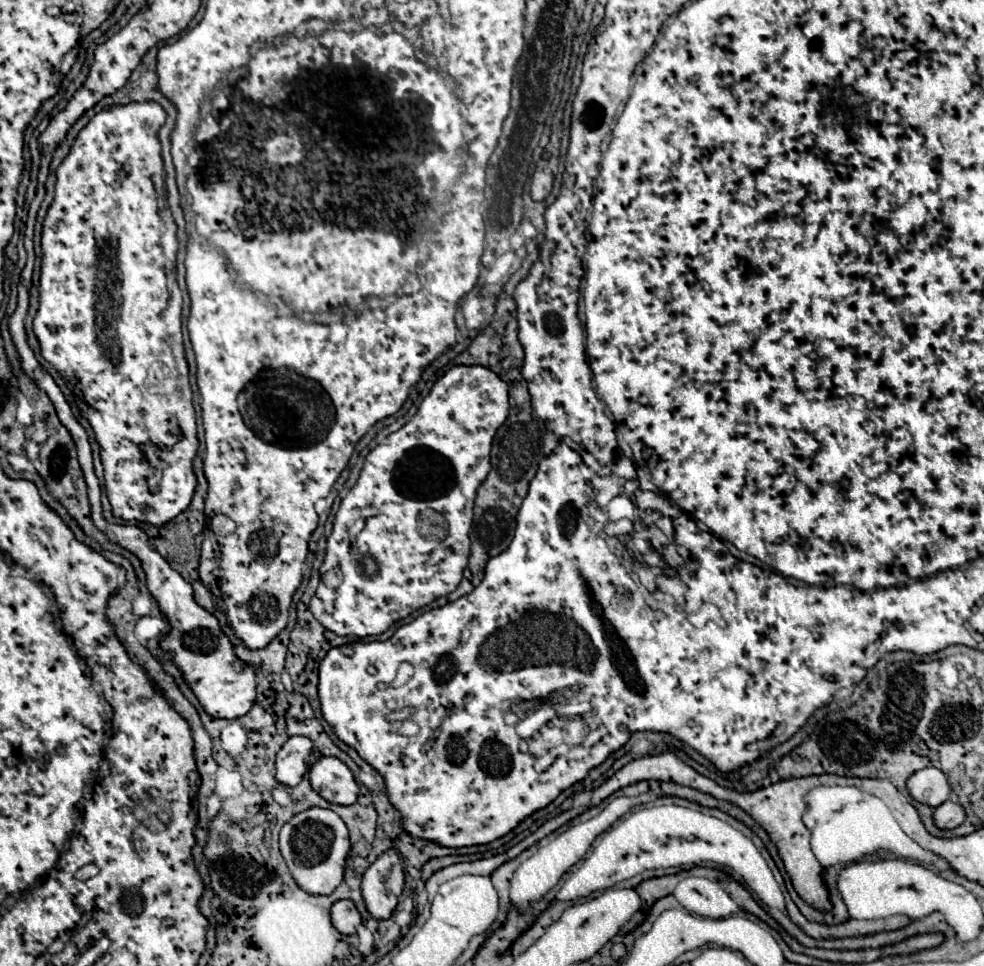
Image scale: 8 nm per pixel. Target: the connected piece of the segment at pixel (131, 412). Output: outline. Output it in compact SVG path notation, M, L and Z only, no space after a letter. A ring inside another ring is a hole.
M130 101L126 105L108 105L98 111L90 123L78 133L68 155L56 169L56 189L54 201L48 209L48 215L42 225L42 267L40 267L40 307L34 317L34 335L40 343L42 357L72 385L74 395L80 399L78 409L84 419L88 419L96 441L100 445L100 459L104 467L104 487L108 501L112 505L114 517L126 521L150 523L154 527L162 527L172 521L178 513L182 513L194 495L198 485L196 475L192 473L192 461L198 451L196 437L196 417L192 405L192 391L188 381L188 363L184 357L184 341L182 341L182 293L176 281L176 257L178 257L178 237L176 237L176 221L168 207L168 197L164 201L162 183L166 181L162 147L158 139L158 131L166 121L166 111L156 101ZM152 367L158 367L158 375L150 375Z

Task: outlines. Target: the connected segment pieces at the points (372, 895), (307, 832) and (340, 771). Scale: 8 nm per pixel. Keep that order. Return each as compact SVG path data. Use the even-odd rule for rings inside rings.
M386 851L362 877L362 897L370 915L378 921L390 919L404 887L404 865L396 851Z
M312 807L294 815L280 829L280 851L300 889L310 895L330 895L342 883L344 863L350 851L348 829L334 811Z
M320 757L310 767L310 785L320 797L336 805L352 805L358 795L352 771L336 757Z

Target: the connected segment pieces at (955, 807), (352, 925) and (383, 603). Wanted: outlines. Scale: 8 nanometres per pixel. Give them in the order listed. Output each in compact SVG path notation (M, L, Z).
M946 801L934 809L934 823L938 829L956 829L964 823L964 817L964 809L954 801Z
M336 901L330 909L332 915L332 925L336 927L336 931L340 931L342 935L354 935L356 927L362 923L360 913L356 911L352 901Z
M454 365L434 383L430 393L420 403L416 415L404 427L400 427L396 433L388 435L384 443L380 443L376 449L372 449L368 453L356 485L350 489L350 493L340 503L340 509L338 509L336 519L334 519L332 535L328 537L326 559L320 567L320 573L326 573L326 571L334 569L336 565L340 565L342 571L344 571L344 581L336 589L326 589L326 585L320 583L318 589L316 589L316 595L312 597L312 601L308 605L312 615L324 627L328 627L328 631L332 631L336 635L356 635L356 637L380 635L392 623L396 623L398 619L408 617L416 609L432 603L434 599L438 599L442 595L452 593L458 587L458 583L462 581L462 571L466 569L468 555L470 555L470 537L468 535L470 535L470 527L472 527L472 507L474 507L474 499L476 499L476 489L480 487L480 483L486 479L486 475L490 471L492 437L496 435L498 427L506 421L506 417L508 417L508 385L488 367L482 367L482 365L470 365L470 367L468 365Z

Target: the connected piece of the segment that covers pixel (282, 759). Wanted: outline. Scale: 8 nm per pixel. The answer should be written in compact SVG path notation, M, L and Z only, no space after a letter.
M290 737L276 755L276 781L294 787L306 773L306 757L312 751L312 741L308 737Z

